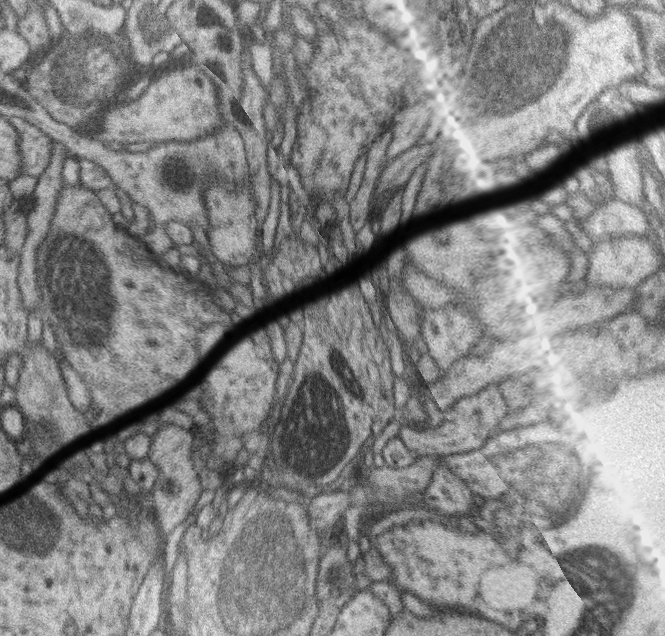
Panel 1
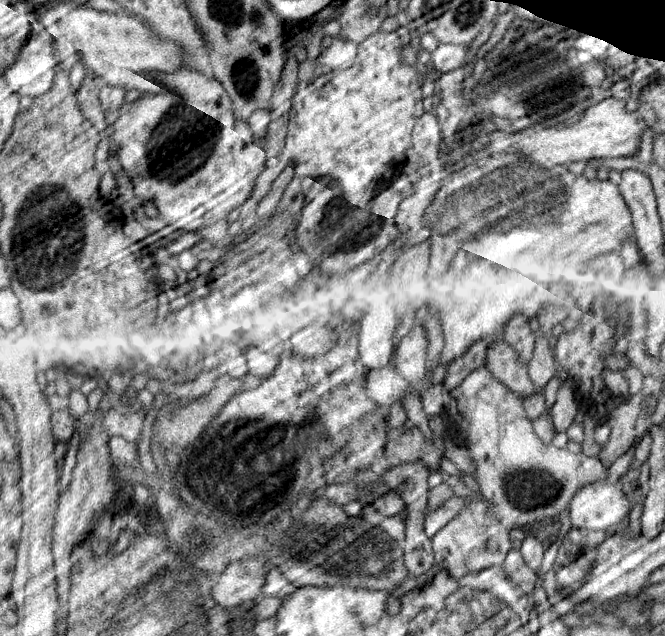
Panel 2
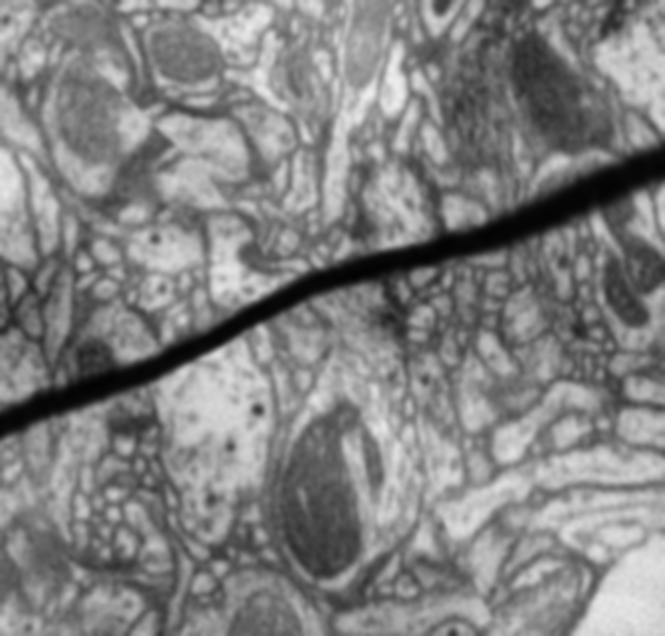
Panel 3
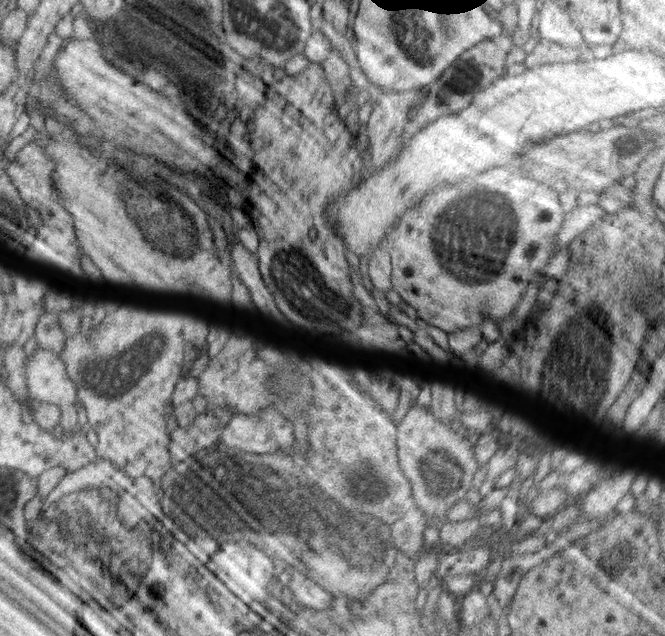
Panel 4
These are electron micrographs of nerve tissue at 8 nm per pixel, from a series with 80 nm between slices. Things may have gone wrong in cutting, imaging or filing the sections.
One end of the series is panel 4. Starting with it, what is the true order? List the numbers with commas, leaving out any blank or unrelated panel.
4, 2, 1, 3

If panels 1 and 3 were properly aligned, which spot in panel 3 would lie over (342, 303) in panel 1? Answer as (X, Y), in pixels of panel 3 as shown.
(352, 341)

